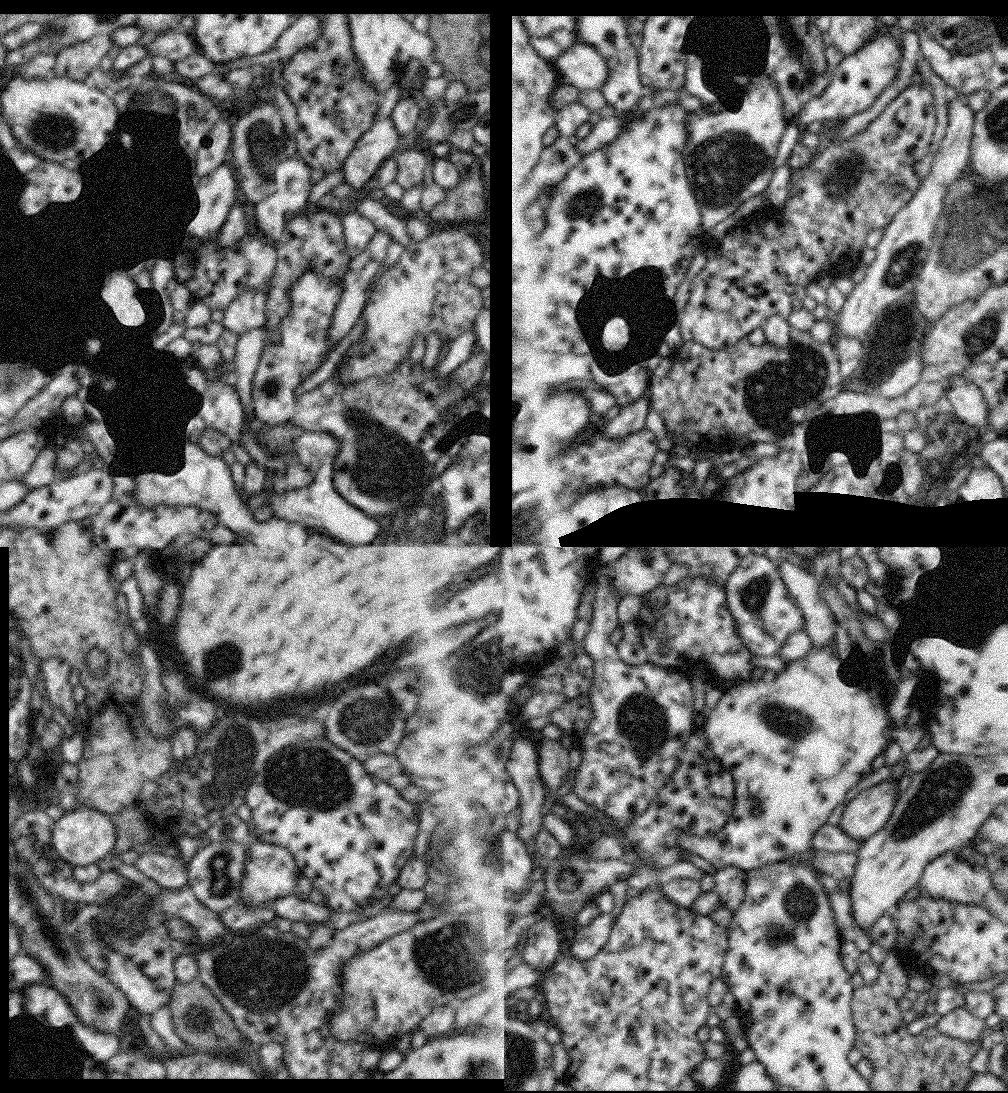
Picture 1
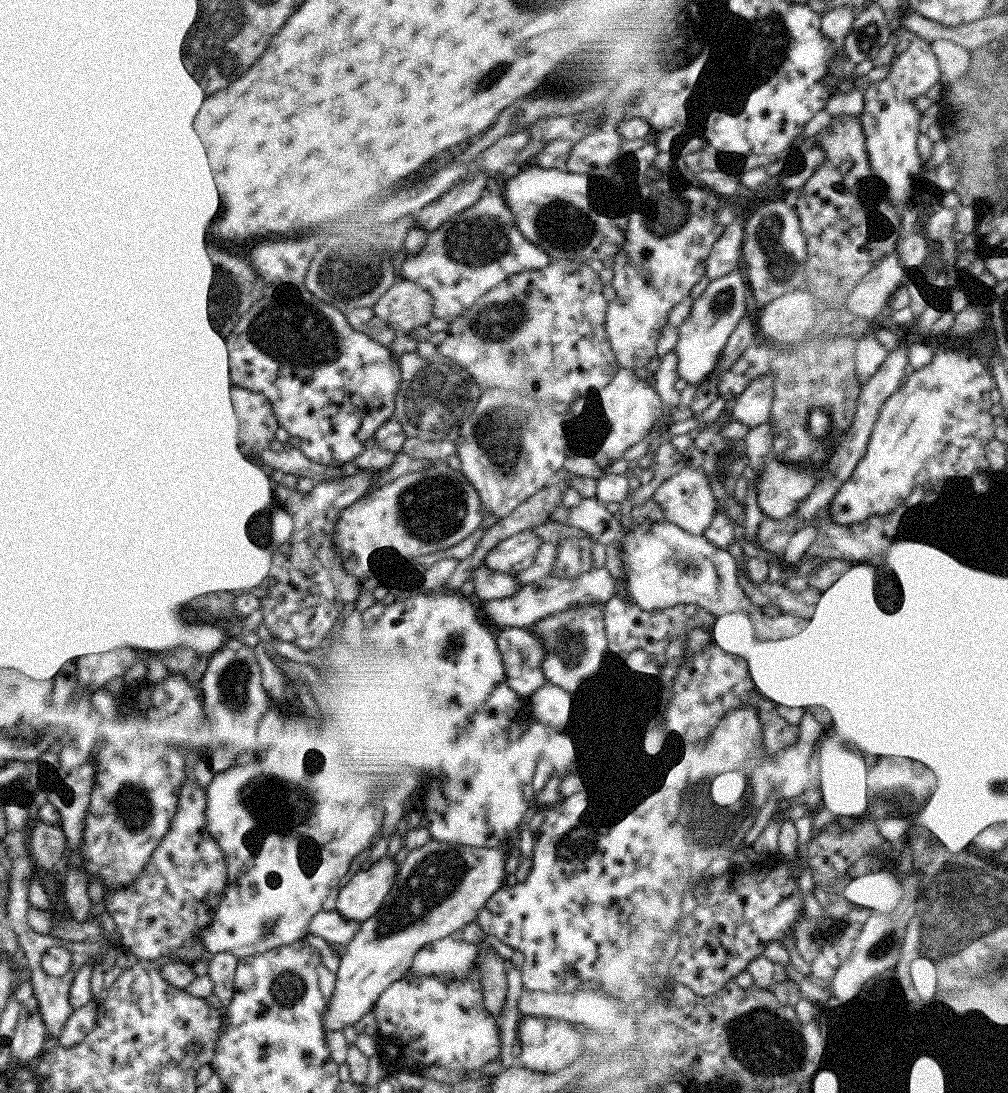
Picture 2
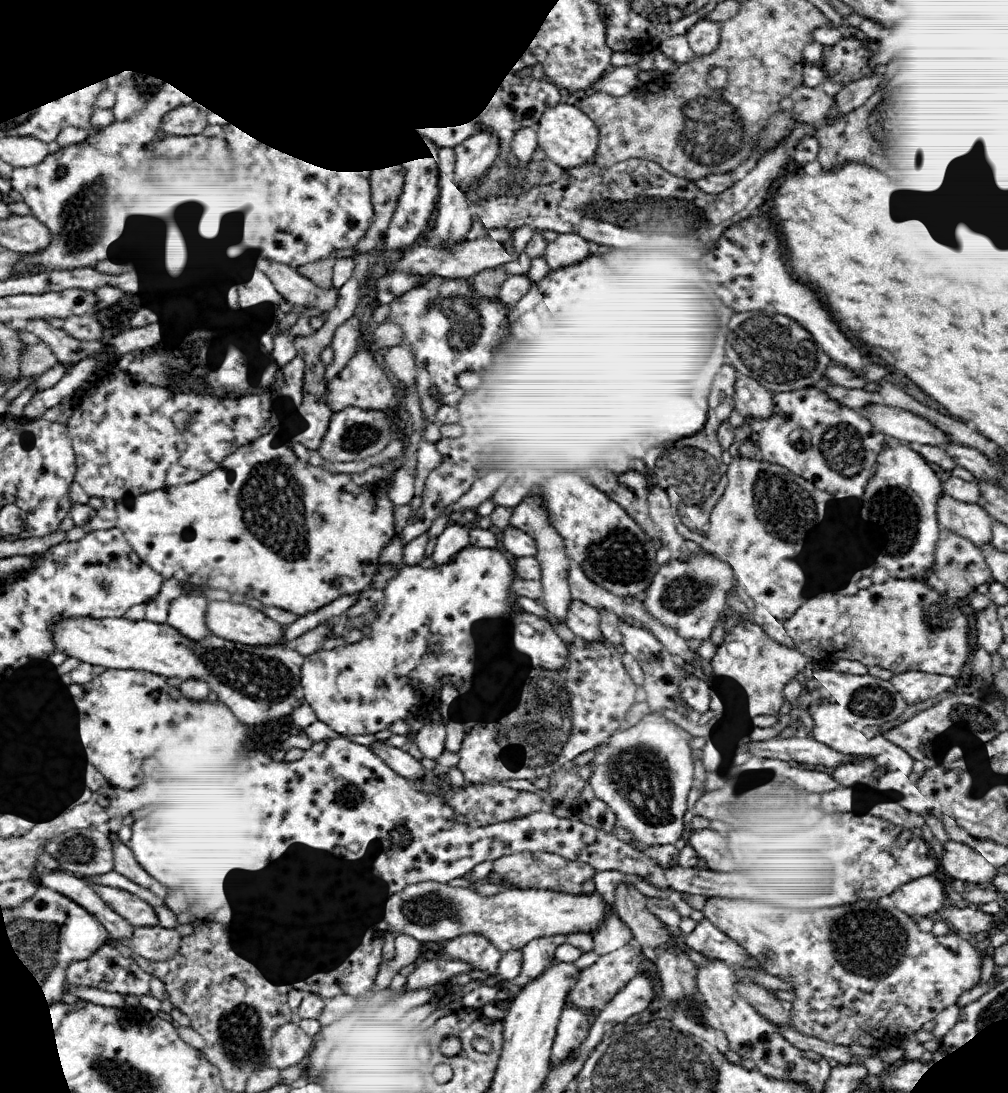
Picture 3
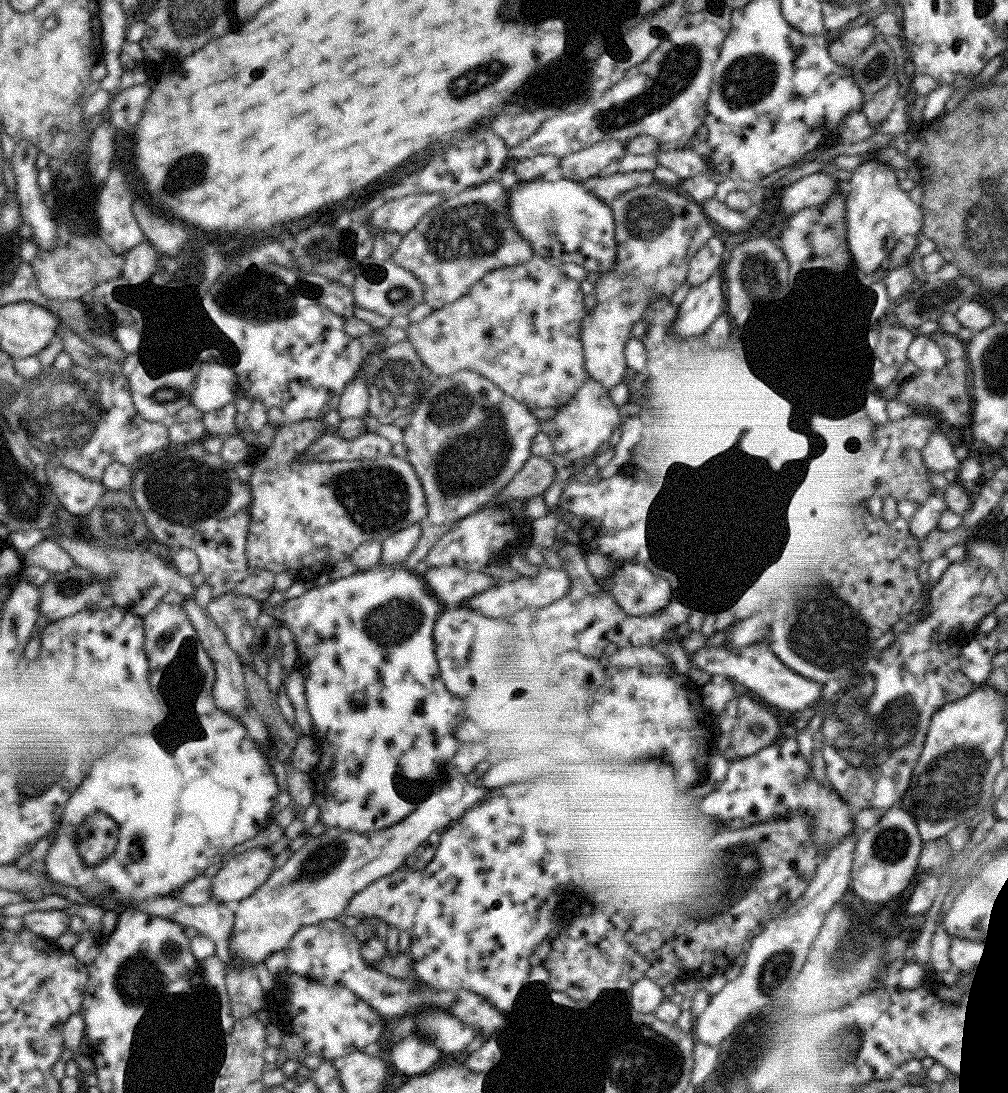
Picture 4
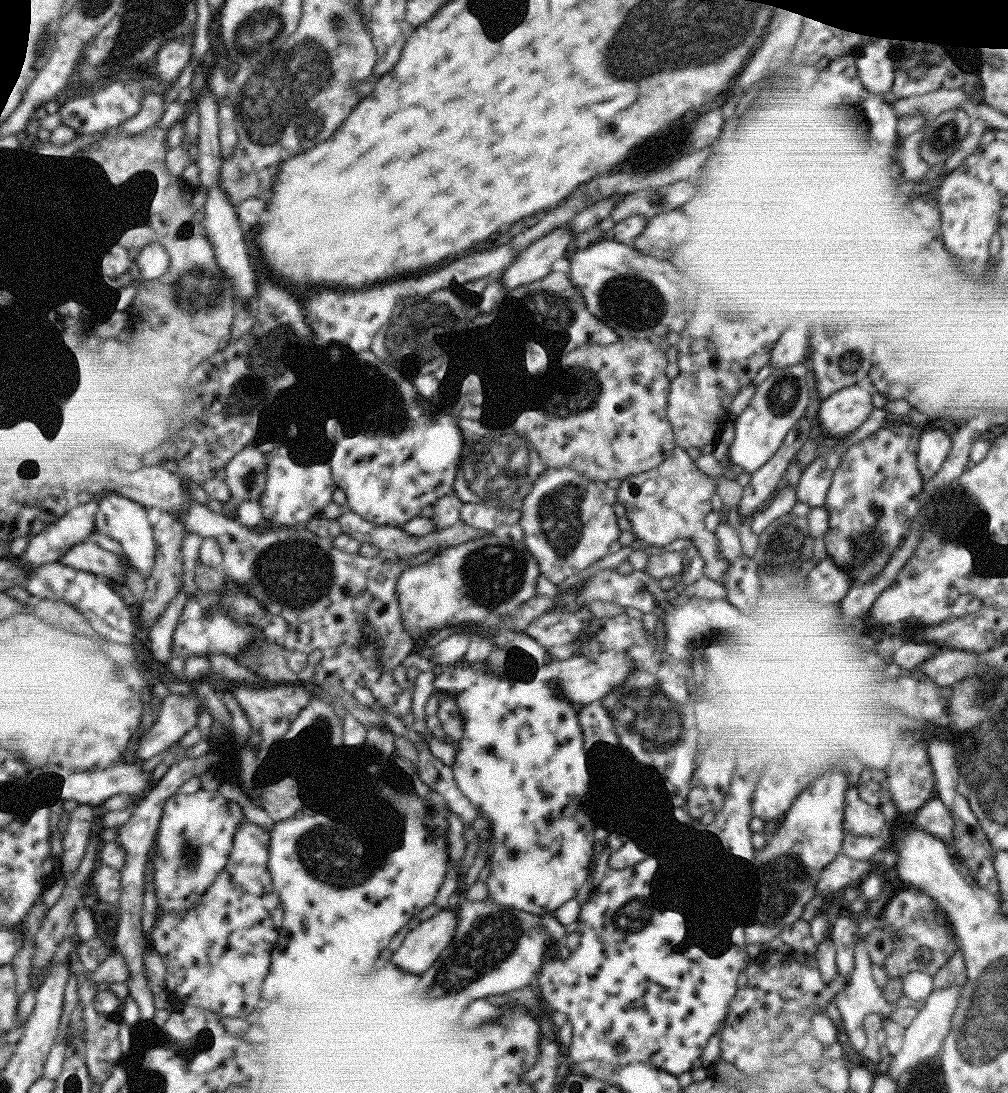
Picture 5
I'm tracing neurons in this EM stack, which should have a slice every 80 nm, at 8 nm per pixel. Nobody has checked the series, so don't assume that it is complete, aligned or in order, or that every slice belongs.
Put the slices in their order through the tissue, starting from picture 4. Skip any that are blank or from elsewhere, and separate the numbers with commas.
4, 1, 2, 5, 3

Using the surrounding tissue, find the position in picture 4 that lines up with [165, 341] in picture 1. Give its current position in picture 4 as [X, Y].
[629, 452]

